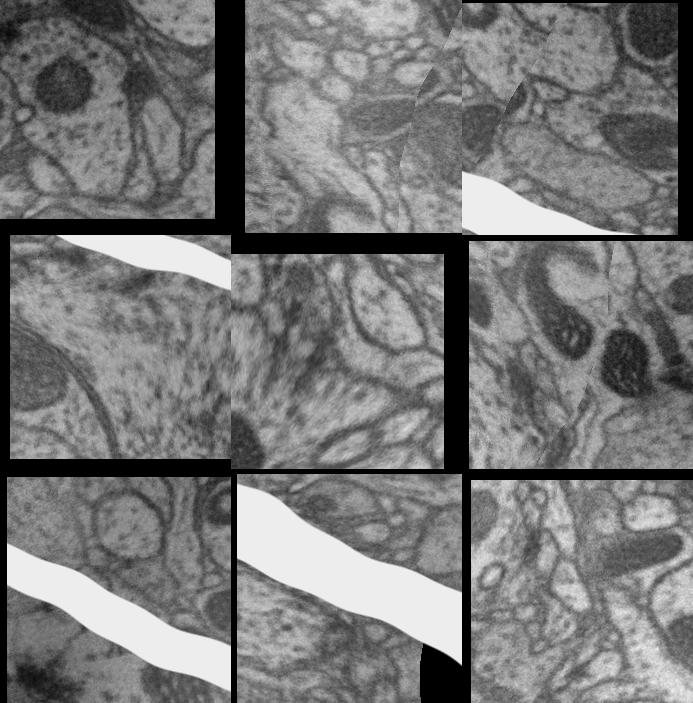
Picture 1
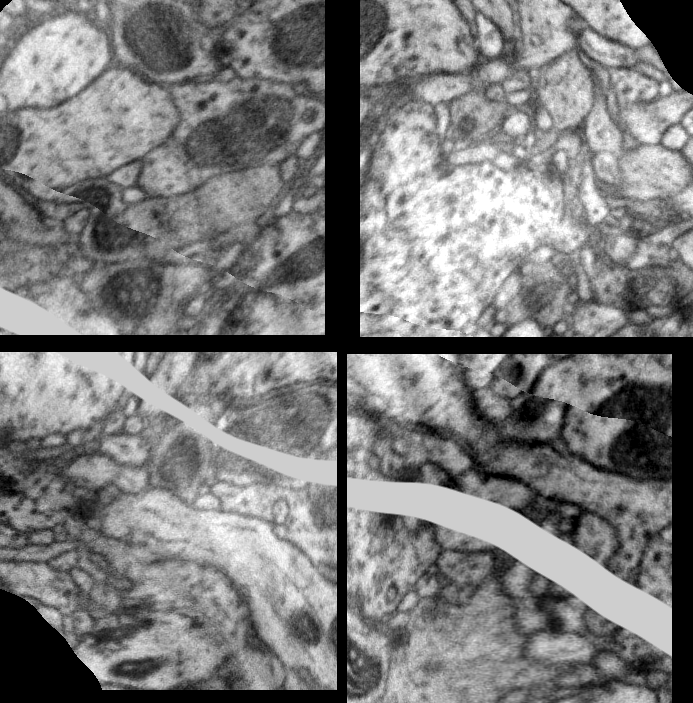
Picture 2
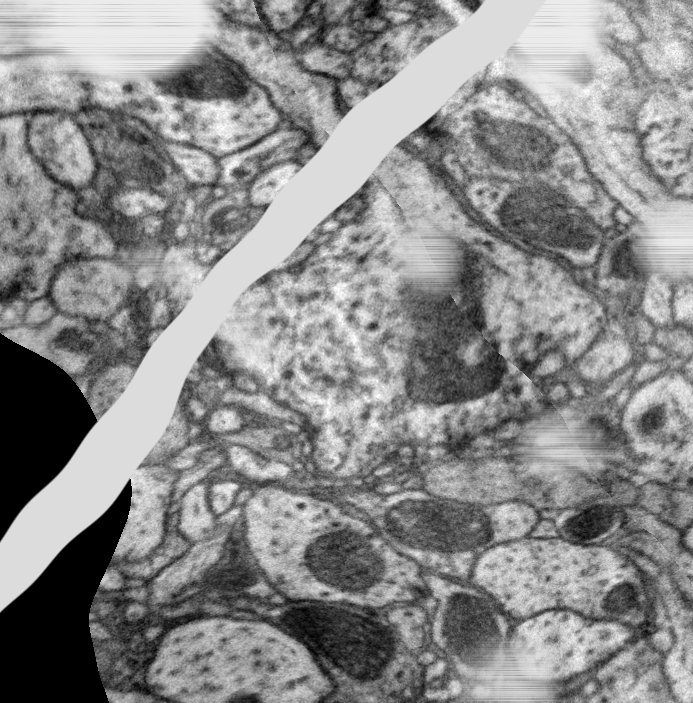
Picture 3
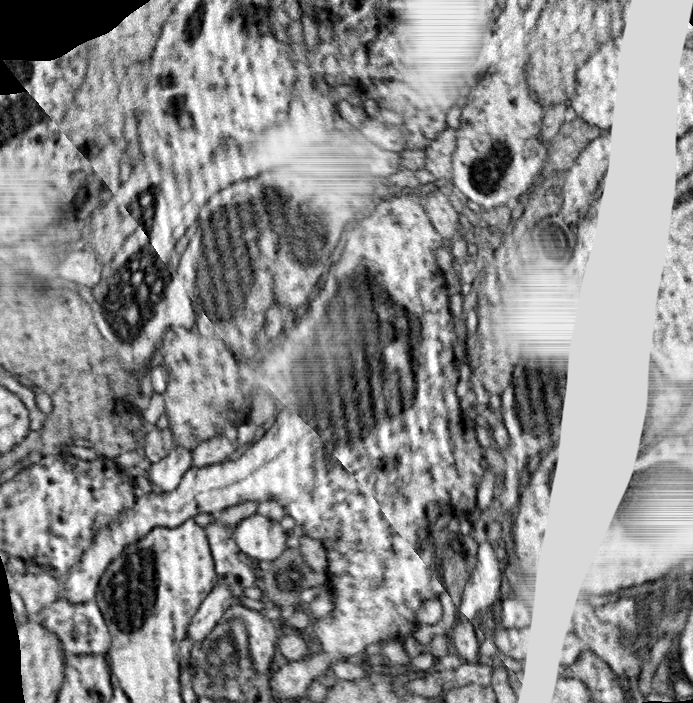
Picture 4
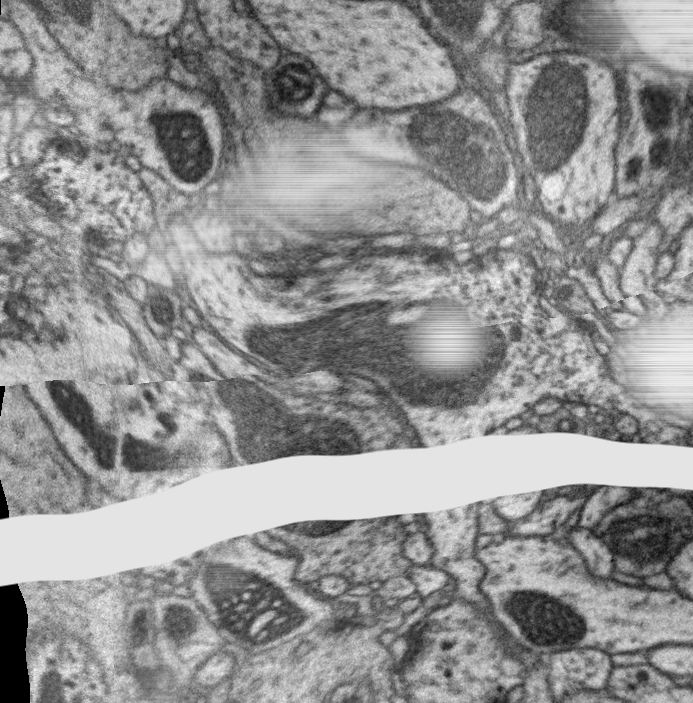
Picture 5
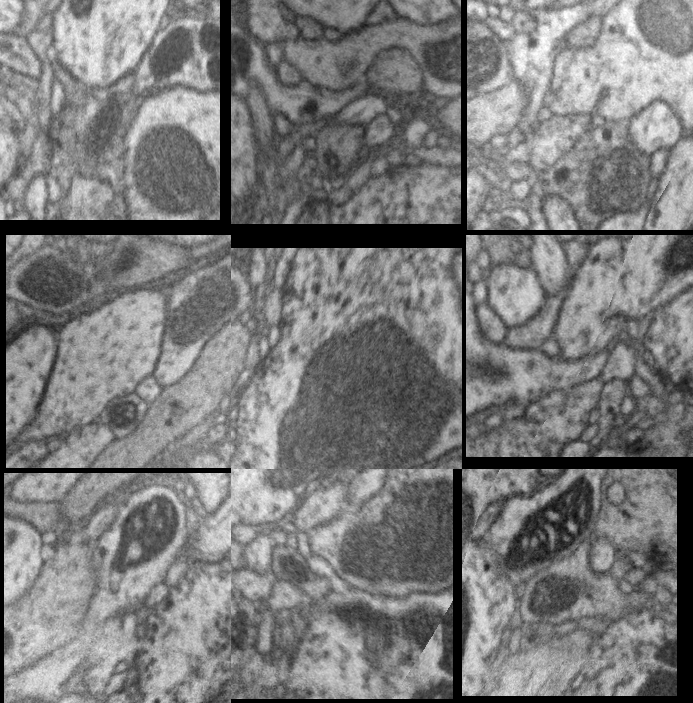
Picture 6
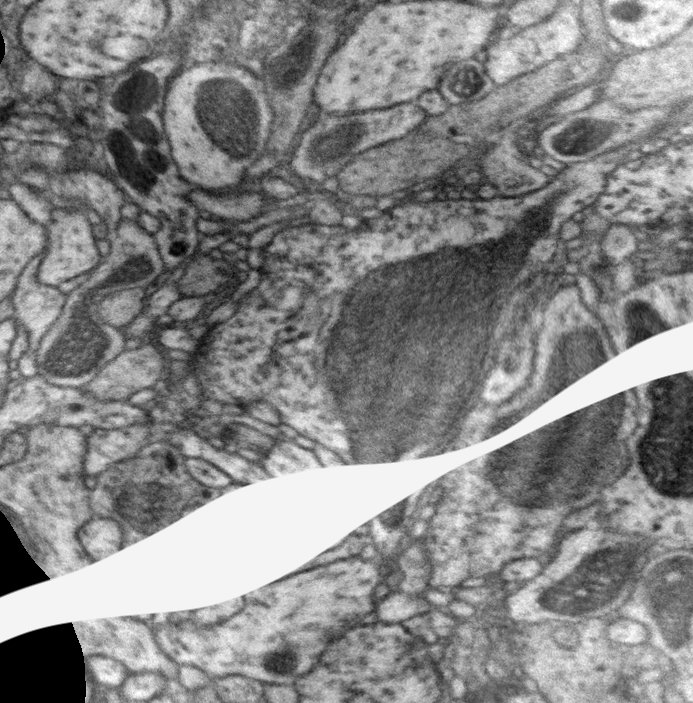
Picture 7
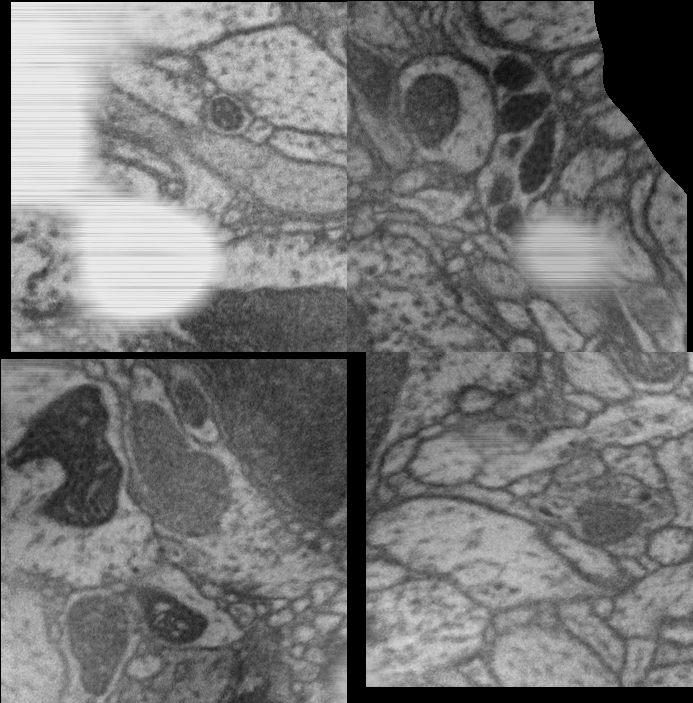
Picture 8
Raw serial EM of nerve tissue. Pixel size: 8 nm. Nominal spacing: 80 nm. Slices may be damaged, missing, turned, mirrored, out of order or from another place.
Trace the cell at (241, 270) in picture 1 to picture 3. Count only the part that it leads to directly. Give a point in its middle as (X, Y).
(196, 167)

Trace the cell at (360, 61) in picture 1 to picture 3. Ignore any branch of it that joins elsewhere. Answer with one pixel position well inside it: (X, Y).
(655, 294)

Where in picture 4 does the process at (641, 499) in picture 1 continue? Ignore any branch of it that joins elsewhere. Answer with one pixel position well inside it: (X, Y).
(259, 538)

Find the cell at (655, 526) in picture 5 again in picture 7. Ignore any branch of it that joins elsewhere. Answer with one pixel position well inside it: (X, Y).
(141, 497)

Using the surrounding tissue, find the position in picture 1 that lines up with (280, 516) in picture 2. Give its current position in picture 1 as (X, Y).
(415, 182)

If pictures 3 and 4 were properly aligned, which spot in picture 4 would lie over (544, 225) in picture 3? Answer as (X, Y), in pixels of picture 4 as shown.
(311, 233)

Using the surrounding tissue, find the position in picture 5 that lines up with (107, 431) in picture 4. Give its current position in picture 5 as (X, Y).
(375, 630)

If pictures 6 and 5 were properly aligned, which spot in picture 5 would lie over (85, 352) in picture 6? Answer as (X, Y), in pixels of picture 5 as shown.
(373, 26)

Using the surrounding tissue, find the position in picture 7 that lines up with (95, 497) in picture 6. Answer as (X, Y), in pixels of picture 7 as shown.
(566, 84)

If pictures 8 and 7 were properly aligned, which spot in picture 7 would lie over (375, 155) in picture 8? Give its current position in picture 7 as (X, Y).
(297, 151)

